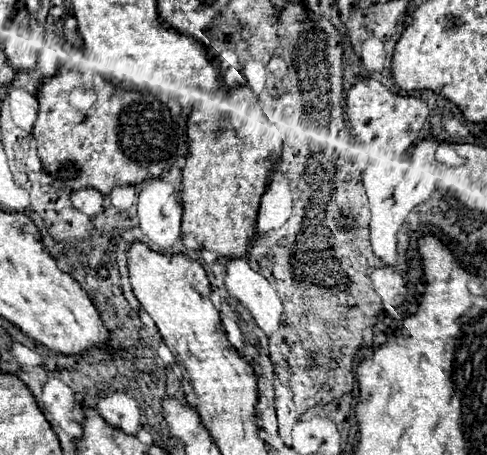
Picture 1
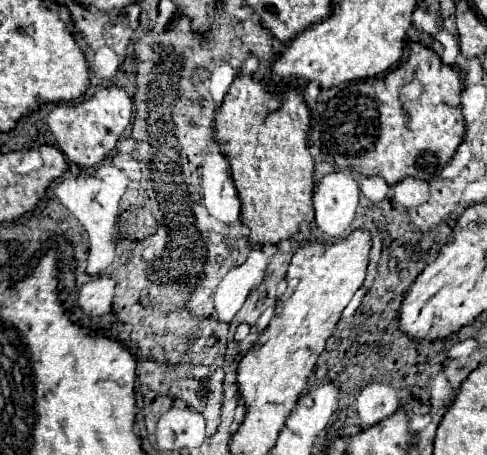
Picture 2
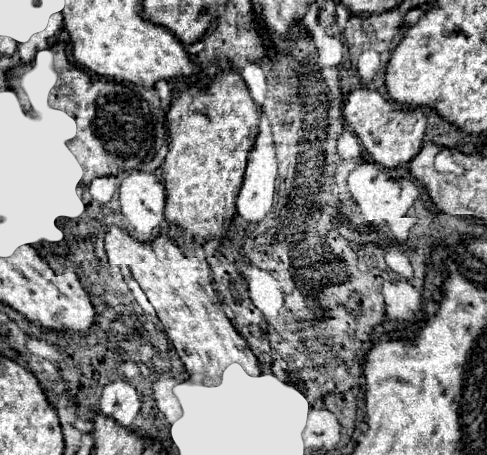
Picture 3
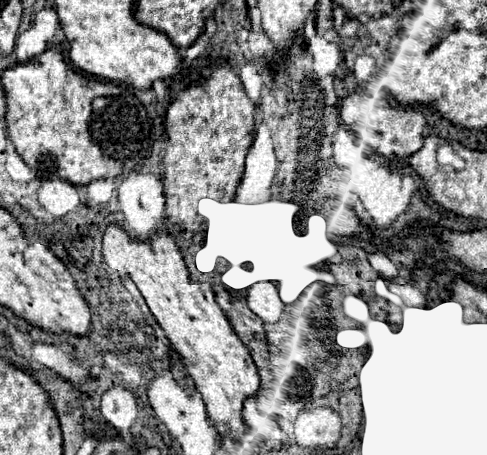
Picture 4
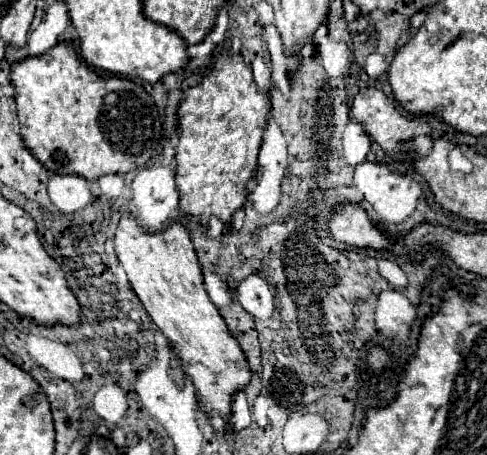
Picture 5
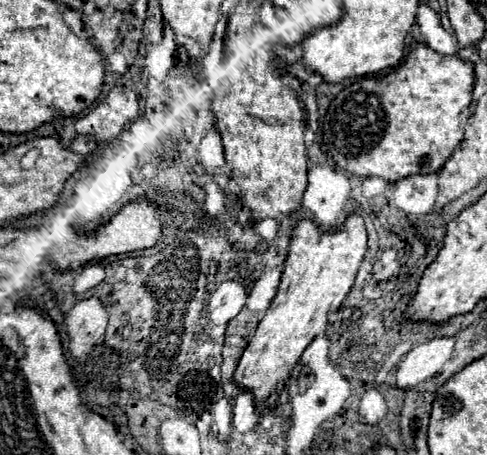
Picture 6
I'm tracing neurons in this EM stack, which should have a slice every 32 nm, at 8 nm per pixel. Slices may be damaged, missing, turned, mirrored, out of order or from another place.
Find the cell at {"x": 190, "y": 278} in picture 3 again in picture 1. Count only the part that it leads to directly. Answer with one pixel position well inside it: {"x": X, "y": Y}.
{"x": 175, "y": 289}

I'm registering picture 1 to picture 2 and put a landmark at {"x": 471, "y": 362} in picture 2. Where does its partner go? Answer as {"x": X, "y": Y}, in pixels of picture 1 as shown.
{"x": 25, "y": 370}

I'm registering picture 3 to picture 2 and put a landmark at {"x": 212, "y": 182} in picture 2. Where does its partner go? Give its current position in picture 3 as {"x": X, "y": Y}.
{"x": 264, "y": 183}

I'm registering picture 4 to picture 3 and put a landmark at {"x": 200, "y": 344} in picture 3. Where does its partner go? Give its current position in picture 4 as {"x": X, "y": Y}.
{"x": 199, "y": 350}

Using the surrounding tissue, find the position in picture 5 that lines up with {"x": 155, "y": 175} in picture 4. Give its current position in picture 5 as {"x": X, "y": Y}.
{"x": 167, "y": 171}

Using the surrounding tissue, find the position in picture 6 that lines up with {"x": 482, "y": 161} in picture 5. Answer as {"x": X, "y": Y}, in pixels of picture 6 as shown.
{"x": 8, "y": 158}

